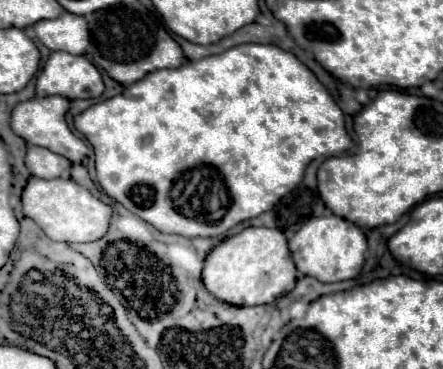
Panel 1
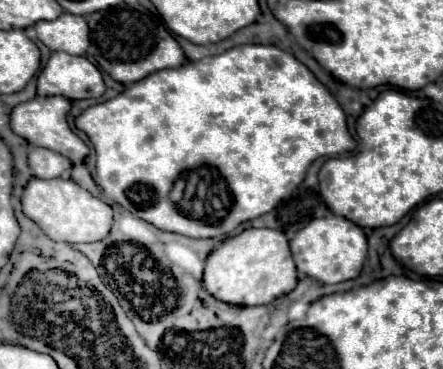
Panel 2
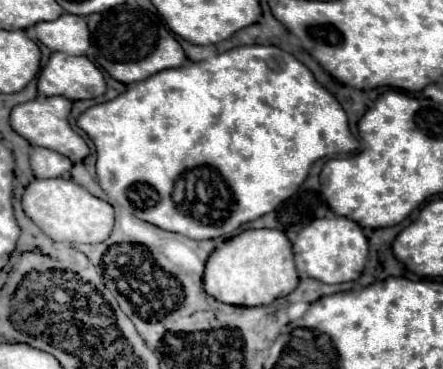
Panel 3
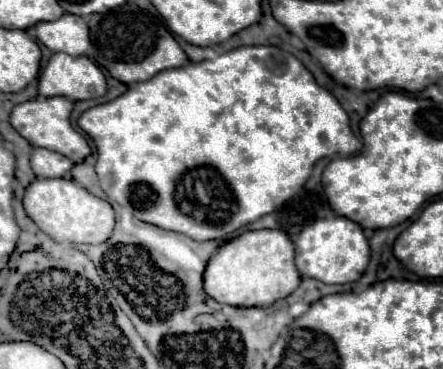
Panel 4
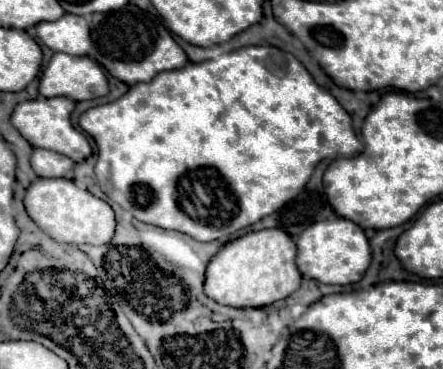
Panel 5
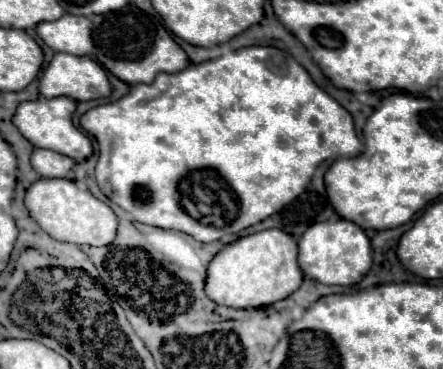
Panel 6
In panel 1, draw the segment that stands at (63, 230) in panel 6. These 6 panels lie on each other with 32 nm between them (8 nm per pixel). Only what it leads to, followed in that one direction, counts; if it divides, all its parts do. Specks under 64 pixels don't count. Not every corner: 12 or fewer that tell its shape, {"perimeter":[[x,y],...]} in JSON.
{"perimeter":[[32,176],[24,214],[50,240],[100,240],[112,208],[74,180]]}

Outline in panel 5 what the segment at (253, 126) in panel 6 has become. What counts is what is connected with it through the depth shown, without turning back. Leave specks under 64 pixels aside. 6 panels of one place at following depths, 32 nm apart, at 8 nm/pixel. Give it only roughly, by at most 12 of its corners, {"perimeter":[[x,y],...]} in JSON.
{"perimeter":[[274,46],[80,116],[102,192],[198,242],[356,156]]}

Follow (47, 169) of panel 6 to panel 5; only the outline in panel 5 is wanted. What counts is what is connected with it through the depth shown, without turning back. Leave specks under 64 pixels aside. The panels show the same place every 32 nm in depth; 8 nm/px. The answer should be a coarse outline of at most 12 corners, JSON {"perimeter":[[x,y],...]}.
{"perimeter":[[44,148],[30,164],[40,178],[64,178],[74,166],[68,156]]}

